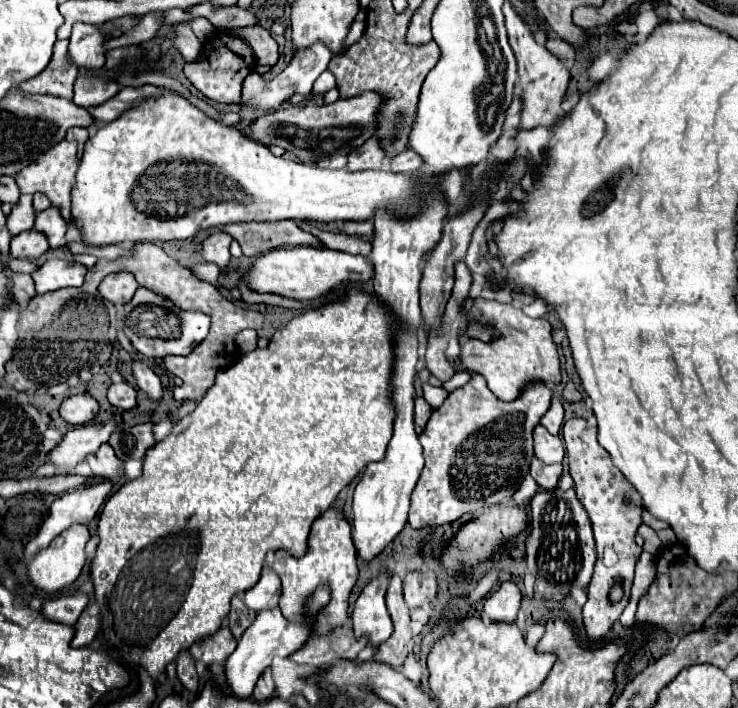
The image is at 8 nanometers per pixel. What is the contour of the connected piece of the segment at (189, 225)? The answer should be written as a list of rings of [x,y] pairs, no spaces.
[[[165,90],[163,96],[145,100],[139,108],[131,108],[117,120],[99,126],[87,140],[73,188],[71,226],[79,230],[83,244],[109,246],[121,242],[183,240],[205,228],[241,222],[373,220],[379,210],[405,220],[413,218],[419,208],[421,188],[415,176],[389,170],[323,170],[313,164],[273,156],[267,146],[241,136],[237,128],[215,122],[183,96]]]

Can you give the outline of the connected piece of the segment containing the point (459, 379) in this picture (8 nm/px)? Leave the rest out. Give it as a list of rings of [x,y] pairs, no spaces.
[[[457,370],[457,372],[447,380],[447,382],[443,382],[443,388],[445,388],[447,392],[453,392],[455,388],[463,386],[469,378],[471,378],[471,374],[469,374],[467,370]]]

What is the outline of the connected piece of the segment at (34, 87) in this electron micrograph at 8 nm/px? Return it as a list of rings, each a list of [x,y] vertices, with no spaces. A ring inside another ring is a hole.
[[[57,40],[49,66],[41,72],[41,76],[27,80],[19,88],[29,94],[51,94],[51,96],[71,100],[73,82],[78,76],[79,68],[67,64],[67,46],[69,46],[69,40]]]

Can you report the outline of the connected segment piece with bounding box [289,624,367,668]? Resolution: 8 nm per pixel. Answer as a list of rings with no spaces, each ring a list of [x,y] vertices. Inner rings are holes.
[[[343,626],[333,630],[327,636],[311,636],[297,652],[289,656],[289,660],[297,664],[309,664],[315,668],[327,666],[339,658],[357,658],[357,654],[367,646],[365,640],[357,640],[353,636],[351,626]]]

